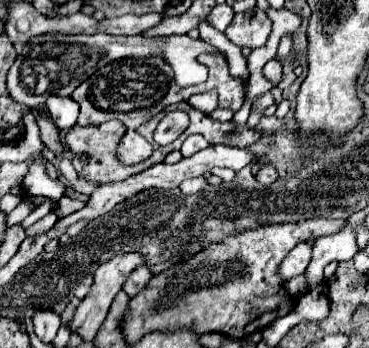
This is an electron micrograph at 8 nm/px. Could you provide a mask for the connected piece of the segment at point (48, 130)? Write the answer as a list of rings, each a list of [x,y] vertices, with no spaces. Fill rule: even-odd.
[[[37,114],[37,116],[35,116],[35,122],[37,122],[37,126],[39,126],[43,144],[45,144],[53,154],[59,154],[59,152],[63,150],[63,146],[61,146],[59,130],[57,130],[55,124],[51,122],[51,118],[49,118],[47,114]]]

